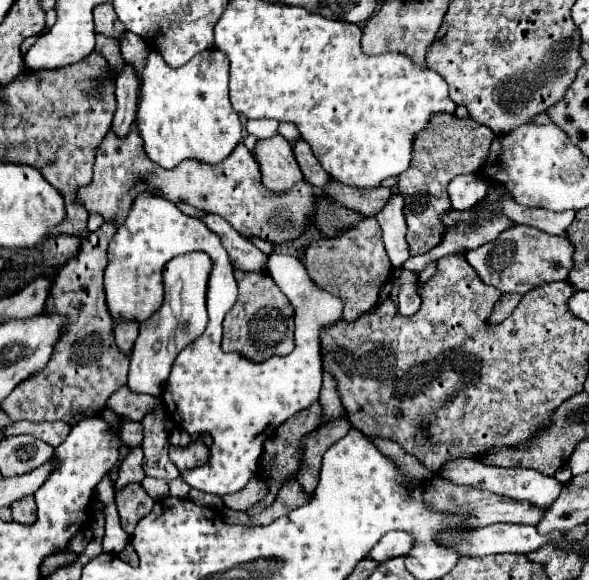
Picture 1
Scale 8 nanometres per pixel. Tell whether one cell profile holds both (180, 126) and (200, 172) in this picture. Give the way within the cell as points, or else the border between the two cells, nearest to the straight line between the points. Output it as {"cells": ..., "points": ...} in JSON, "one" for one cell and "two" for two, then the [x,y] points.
{"cells":"two","points":[[152,160],[156,165],[169,170],[174,169],[182,161],[188,159],[216,166],[222,163],[226,157],[229,157],[234,150]]}

